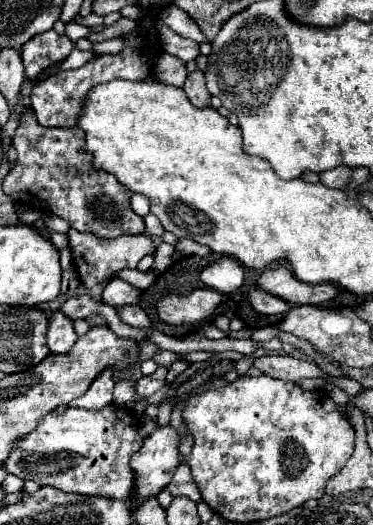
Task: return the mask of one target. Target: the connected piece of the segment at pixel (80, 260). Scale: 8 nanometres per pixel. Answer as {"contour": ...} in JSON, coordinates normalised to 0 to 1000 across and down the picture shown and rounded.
{"contour":[[[204,438],[182,442],[182,457],[188,457],[188,472],[193,472],[193,491],[198,491],[198,510],[204,522],[220,537],[225,549],[252,549],[268,537],[295,533],[311,518],[338,514],[338,510],[365,510],[370,499],[418,480],[418,469],[408,461],[402,450],[381,446],[381,450],[327,450],[327,453],[263,453],[252,446],[220,446]]]}

